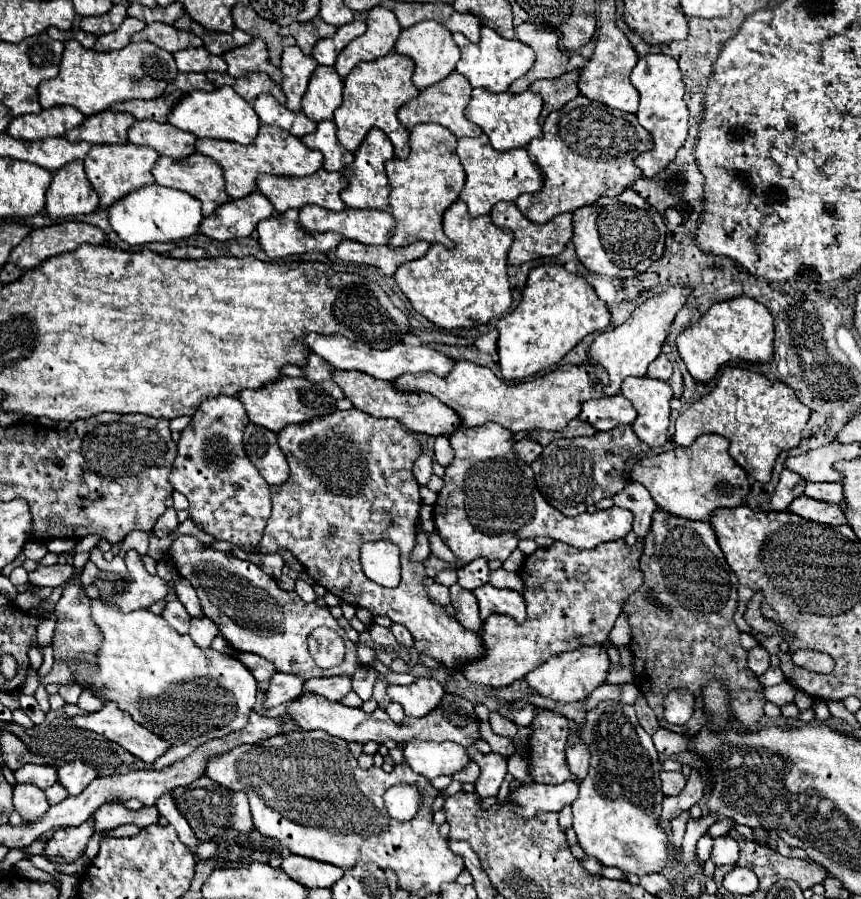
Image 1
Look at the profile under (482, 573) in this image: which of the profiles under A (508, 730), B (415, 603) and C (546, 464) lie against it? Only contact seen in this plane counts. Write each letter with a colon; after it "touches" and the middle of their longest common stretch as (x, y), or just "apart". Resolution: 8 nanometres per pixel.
A: apart
B: apart
C: apart

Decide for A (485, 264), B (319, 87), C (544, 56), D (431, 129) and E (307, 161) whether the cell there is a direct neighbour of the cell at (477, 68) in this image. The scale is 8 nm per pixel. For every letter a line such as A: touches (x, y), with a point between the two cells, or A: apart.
A: apart
B: apart
C: touches (532, 64)
D: apart
E: apart

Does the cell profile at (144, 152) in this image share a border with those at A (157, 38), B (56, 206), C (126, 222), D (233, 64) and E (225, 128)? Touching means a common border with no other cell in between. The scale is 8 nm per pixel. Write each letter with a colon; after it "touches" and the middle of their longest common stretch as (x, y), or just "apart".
A: apart
B: touches (91, 183)
C: touches (129, 193)
D: apart
E: apart

